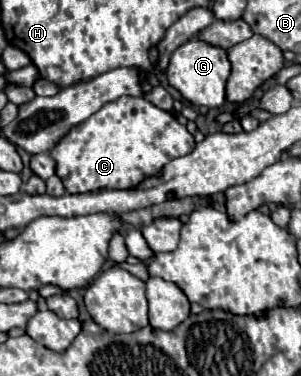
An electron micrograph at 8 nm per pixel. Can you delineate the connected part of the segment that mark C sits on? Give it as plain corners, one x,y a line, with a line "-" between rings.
121,96
77,124
77,128
71,128
51,150
51,158
57,162
55,174
61,178
65,190
79,194
101,188
121,190
137,186
143,178
159,174
169,160
189,154
193,146
193,136
175,116
145,98

